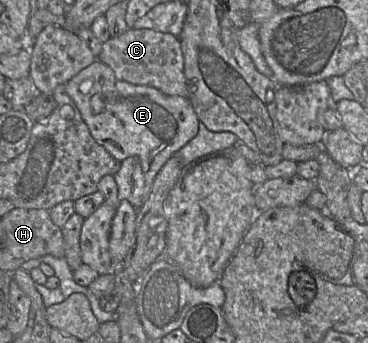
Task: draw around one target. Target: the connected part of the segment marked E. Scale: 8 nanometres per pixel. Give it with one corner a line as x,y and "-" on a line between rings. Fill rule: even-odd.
97,59
91,65
81,70
78,74
76,74
68,82
66,82
65,91
76,104
83,121
87,124
89,128
92,138
99,145
104,147
112,157
114,157
116,160
120,162
131,156
136,156
139,158
142,166
142,172
145,178
144,200
141,203
141,206
147,199
151,191
153,181
157,176
157,174
159,173
159,171
161,170
161,168
164,166
164,164
169,160
169,158
175,155
184,145
186,145
192,138
194,138
197,135
199,130
200,121
187,97
166,95
154,87
145,86
145,85
134,85
134,84
119,80
116,78
115,73
110,67
98,61

